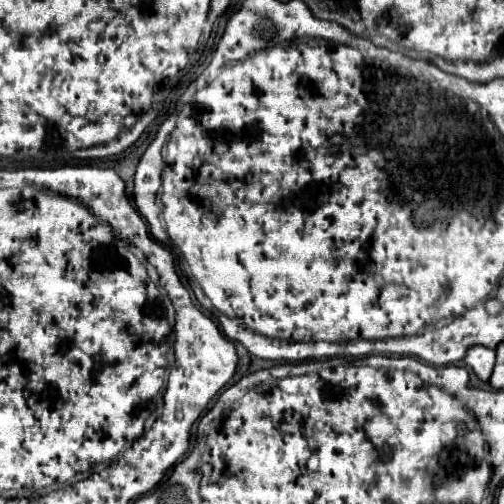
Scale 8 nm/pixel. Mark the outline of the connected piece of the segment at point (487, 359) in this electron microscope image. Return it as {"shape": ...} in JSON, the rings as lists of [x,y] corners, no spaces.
{"shape":[[[475,345],[473,349],[467,351],[465,363],[475,371],[475,375],[481,381],[489,381],[489,377],[493,373],[493,367],[495,367],[495,351],[487,349],[487,347],[481,347],[481,345]]]}

